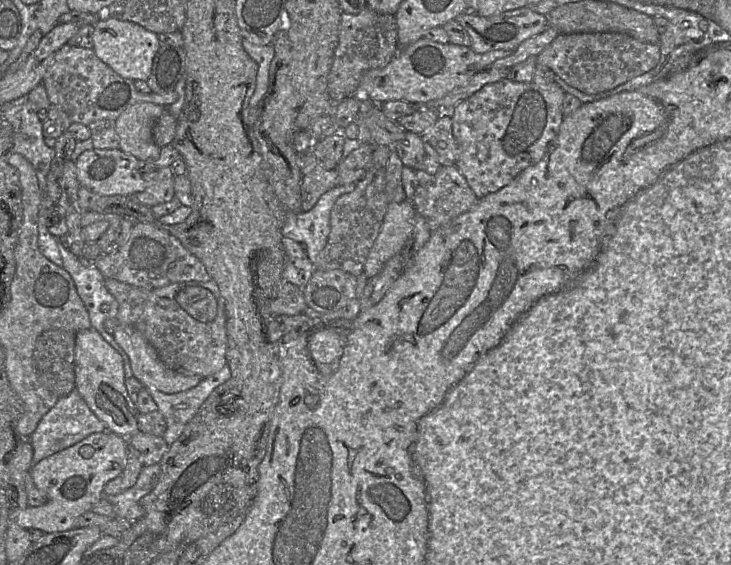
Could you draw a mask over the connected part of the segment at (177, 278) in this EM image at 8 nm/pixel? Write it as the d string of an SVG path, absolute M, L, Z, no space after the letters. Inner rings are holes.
M136 222L131 229L126 243L111 254L101 254L95 259L95 266L105 279L112 278L119 282L147 290L161 288L177 282L207 282L211 279L204 264L188 251L176 237L154 224L145 222Z

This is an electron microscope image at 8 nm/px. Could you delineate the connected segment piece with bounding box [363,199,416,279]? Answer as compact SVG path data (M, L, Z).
M412 200L388 204L379 234L365 261L363 273L367 279L376 276L394 255L401 253L413 231L415 215Z

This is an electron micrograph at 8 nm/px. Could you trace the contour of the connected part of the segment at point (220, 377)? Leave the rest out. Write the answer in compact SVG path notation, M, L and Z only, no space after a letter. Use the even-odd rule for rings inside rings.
M225 365L220 371L203 378L197 386L186 391L166 394L155 387L146 387L157 404L158 411L165 418L167 427L163 438L169 446L180 437L188 422L196 415L211 392L230 377L230 367Z

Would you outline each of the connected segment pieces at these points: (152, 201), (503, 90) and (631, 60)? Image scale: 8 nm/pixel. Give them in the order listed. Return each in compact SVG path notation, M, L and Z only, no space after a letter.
M148 163L142 168L146 188L134 194L142 204L153 207L170 201L174 196L174 177L171 167L155 167Z
M508 78L484 85L458 102L450 111L452 133L458 145L455 166L466 179L478 199L508 185L523 170L539 162L555 139L563 121L562 104L565 92L556 84L515 82Z
M621 32L559 34L537 56L536 65L552 70L570 86L586 93L611 90L653 69L660 59L660 45L641 42Z

